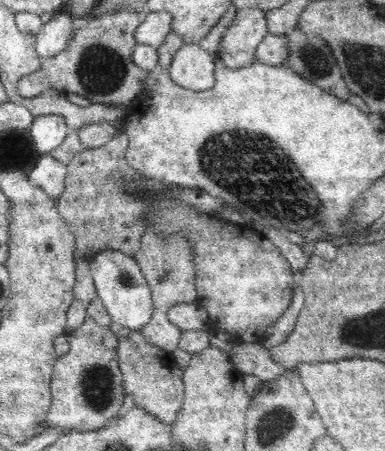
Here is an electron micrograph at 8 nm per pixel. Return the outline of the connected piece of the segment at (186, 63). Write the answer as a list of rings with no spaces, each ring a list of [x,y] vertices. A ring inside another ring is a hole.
[[[184,44],[176,52],[168,71],[175,84],[196,92],[212,89],[215,84],[214,57],[200,44]]]

